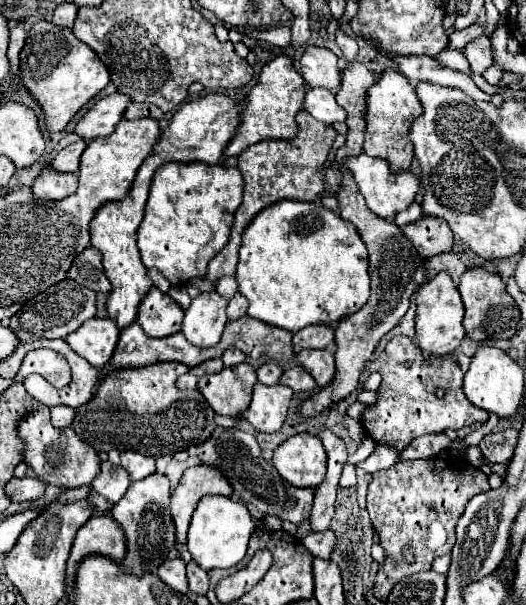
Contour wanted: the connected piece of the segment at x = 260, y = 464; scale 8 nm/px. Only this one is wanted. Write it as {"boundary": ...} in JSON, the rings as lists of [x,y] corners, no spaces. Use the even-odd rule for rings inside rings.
{"boundary":[[[215,428],[211,438],[205,440],[203,444],[197,446],[197,454],[201,464],[217,468],[219,472],[225,474],[229,484],[233,486],[233,496],[241,502],[253,504],[259,512],[265,516],[277,516],[281,520],[289,520],[291,524],[299,526],[303,524],[313,506],[313,490],[311,488],[295,488],[289,482],[285,482],[273,464],[265,462],[261,456],[261,448],[255,440],[253,434],[247,434],[237,428]]]}

